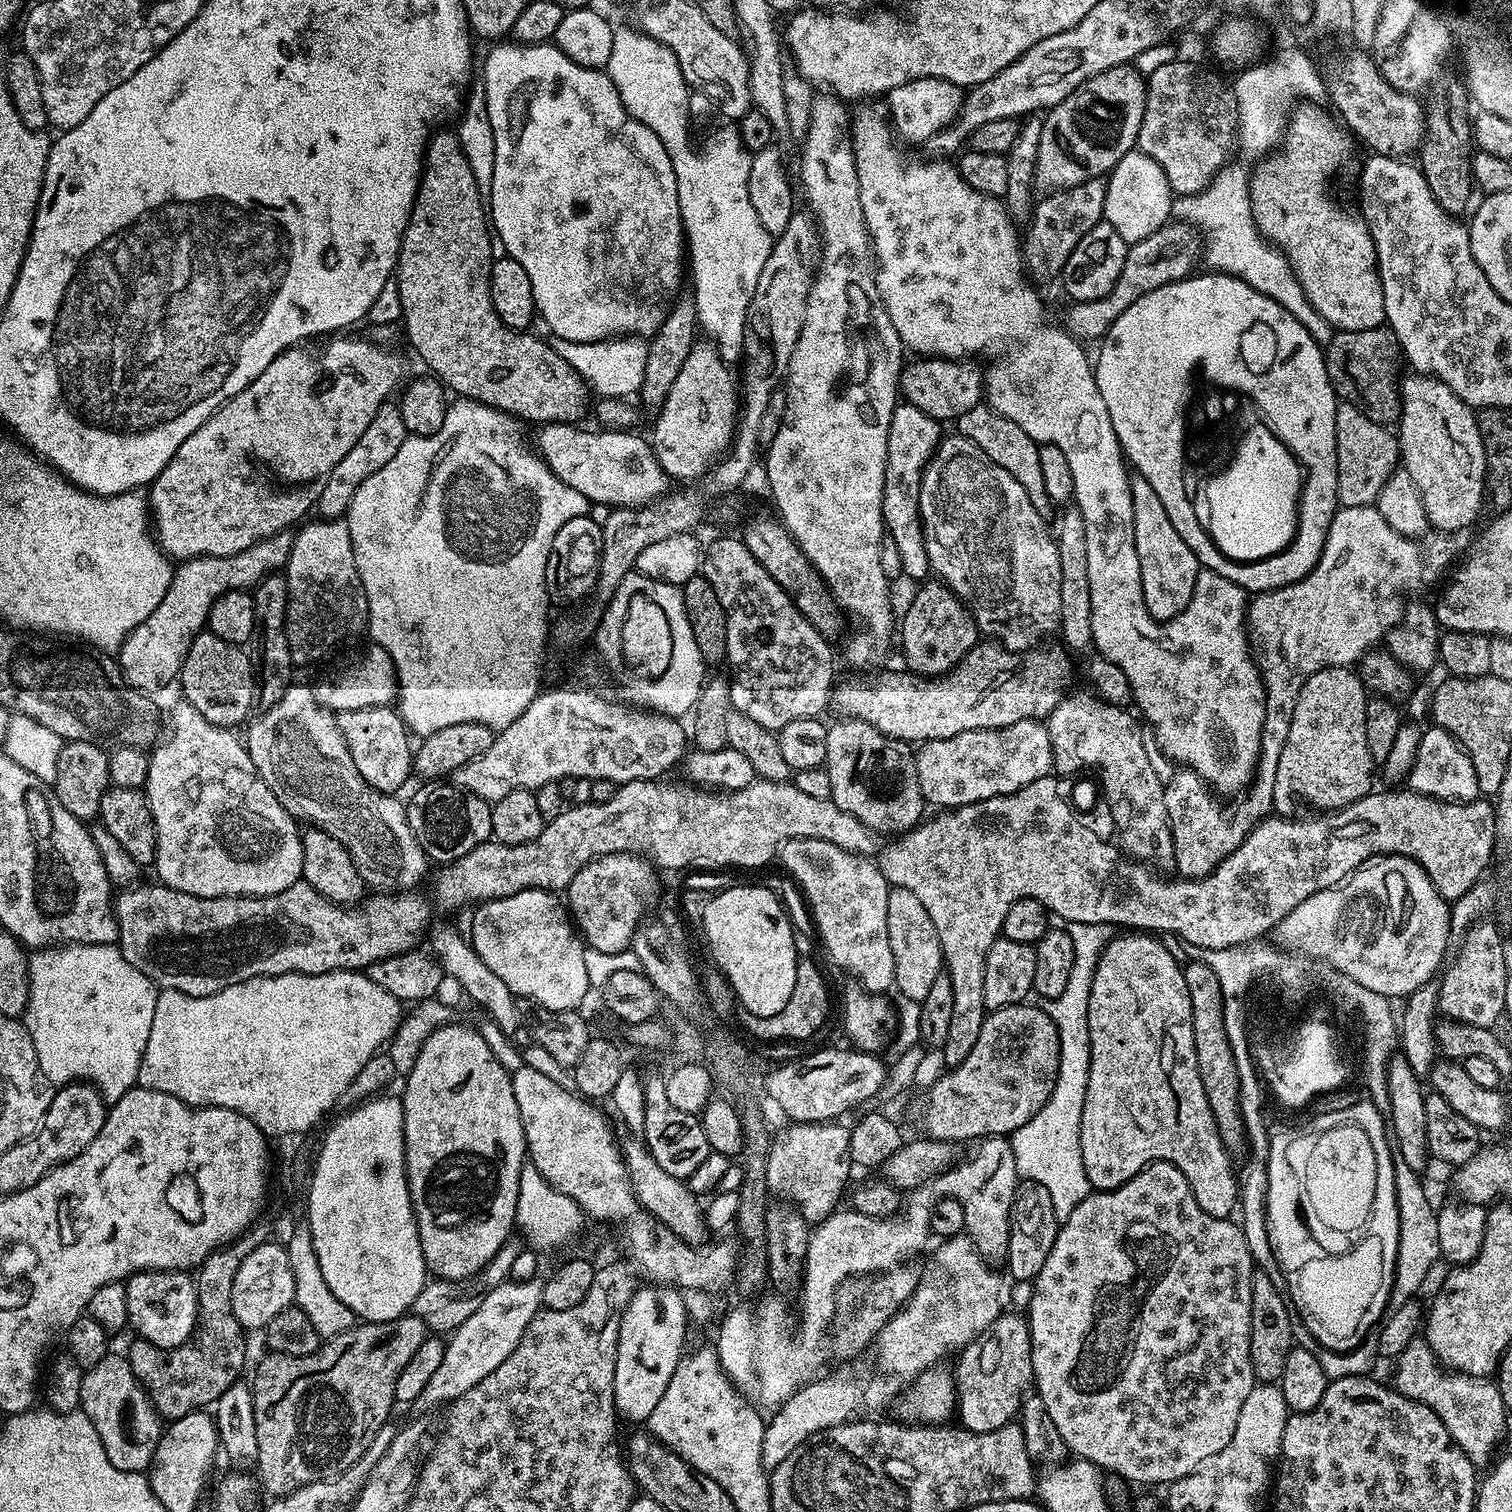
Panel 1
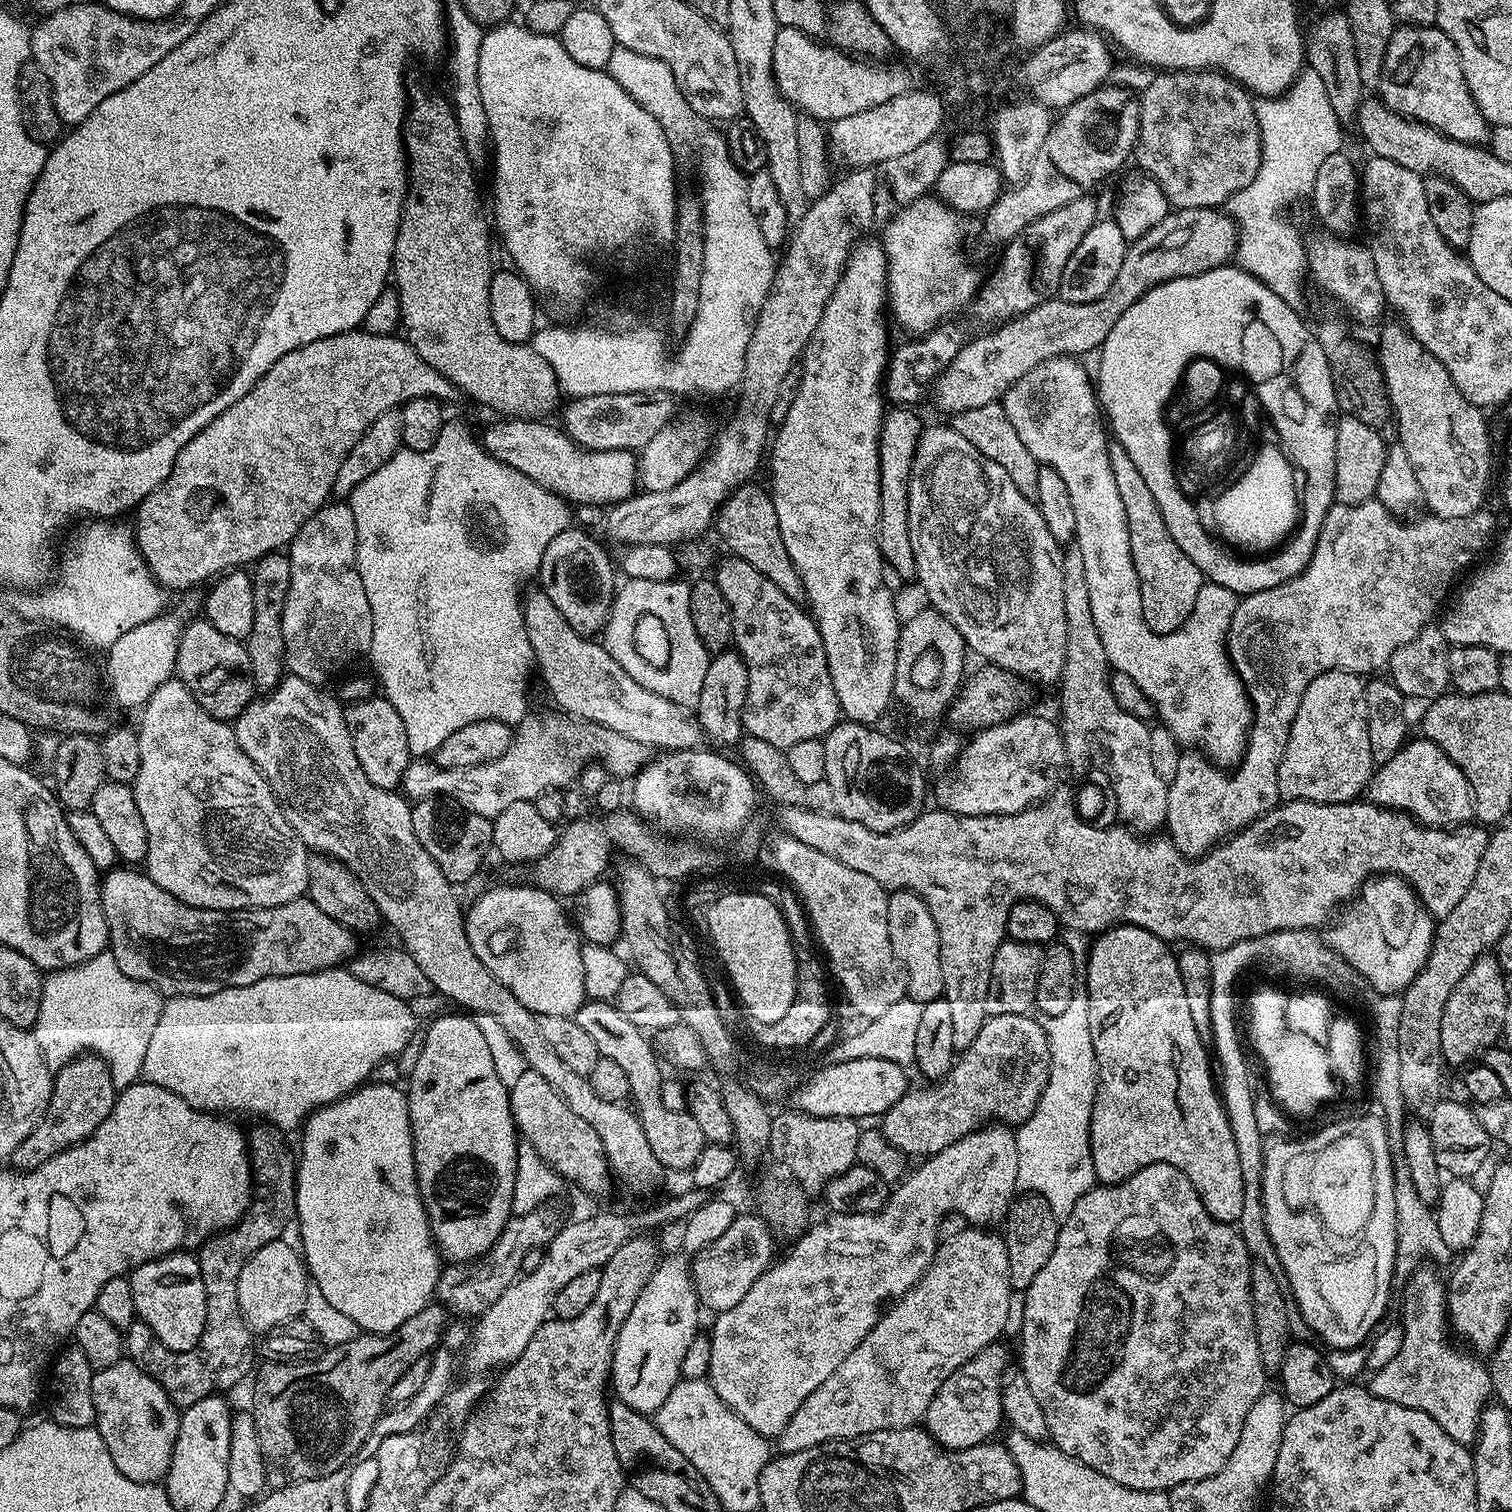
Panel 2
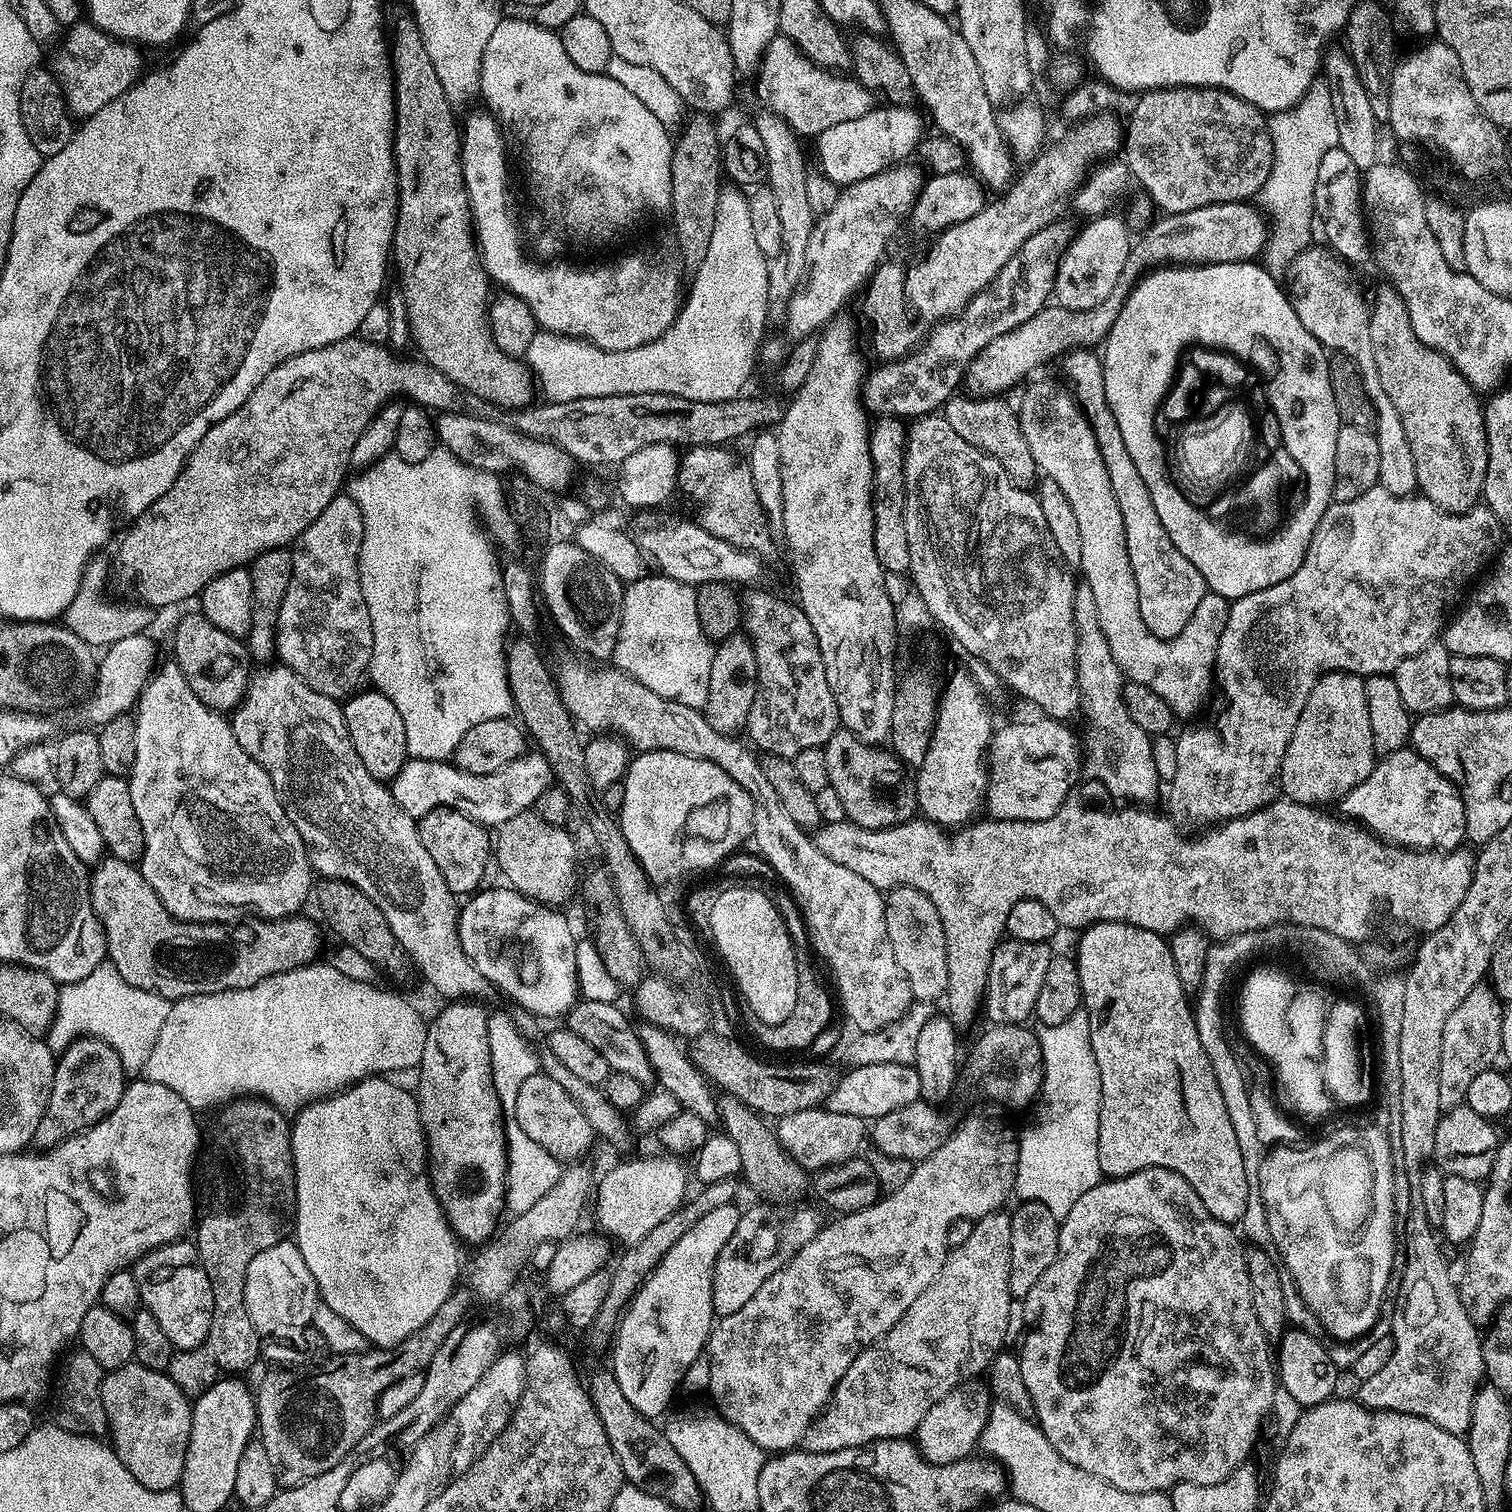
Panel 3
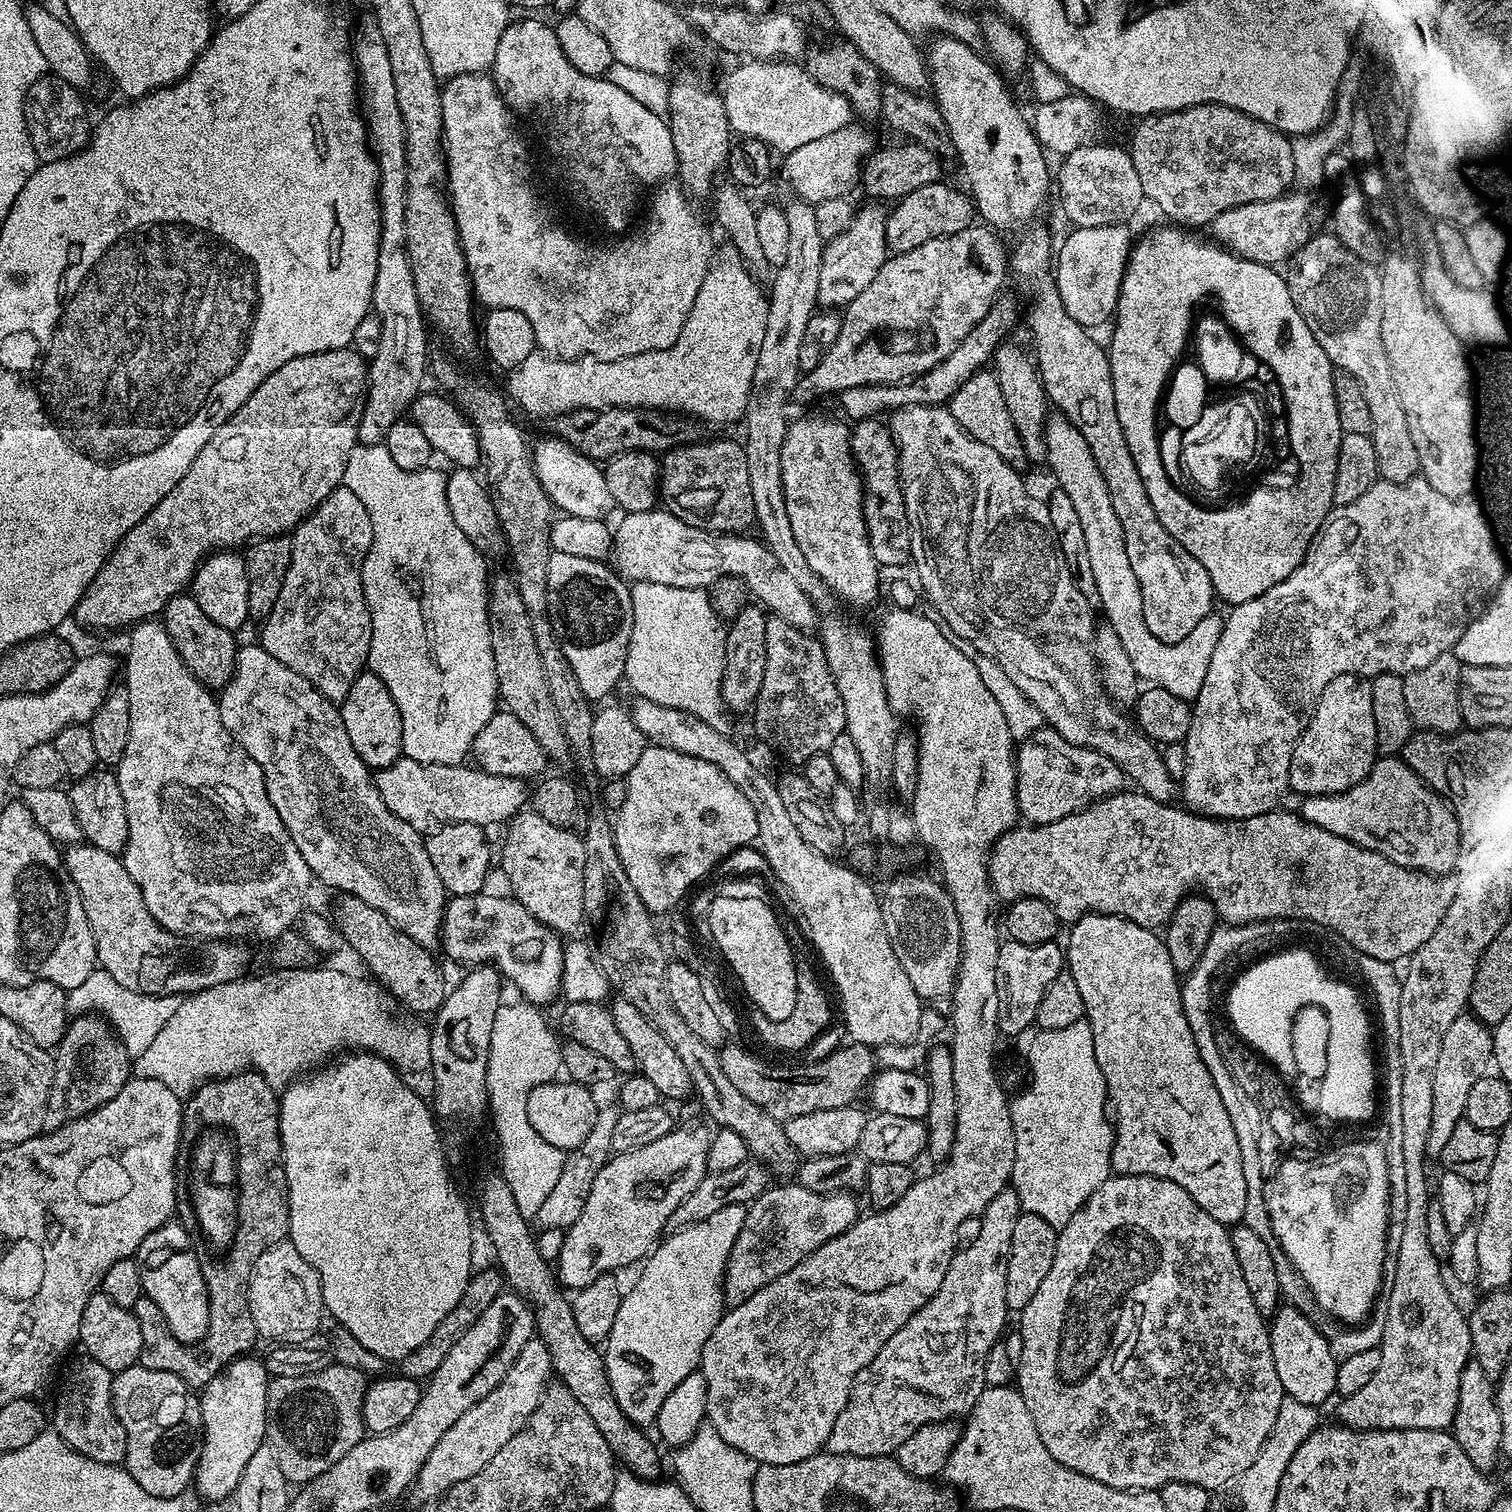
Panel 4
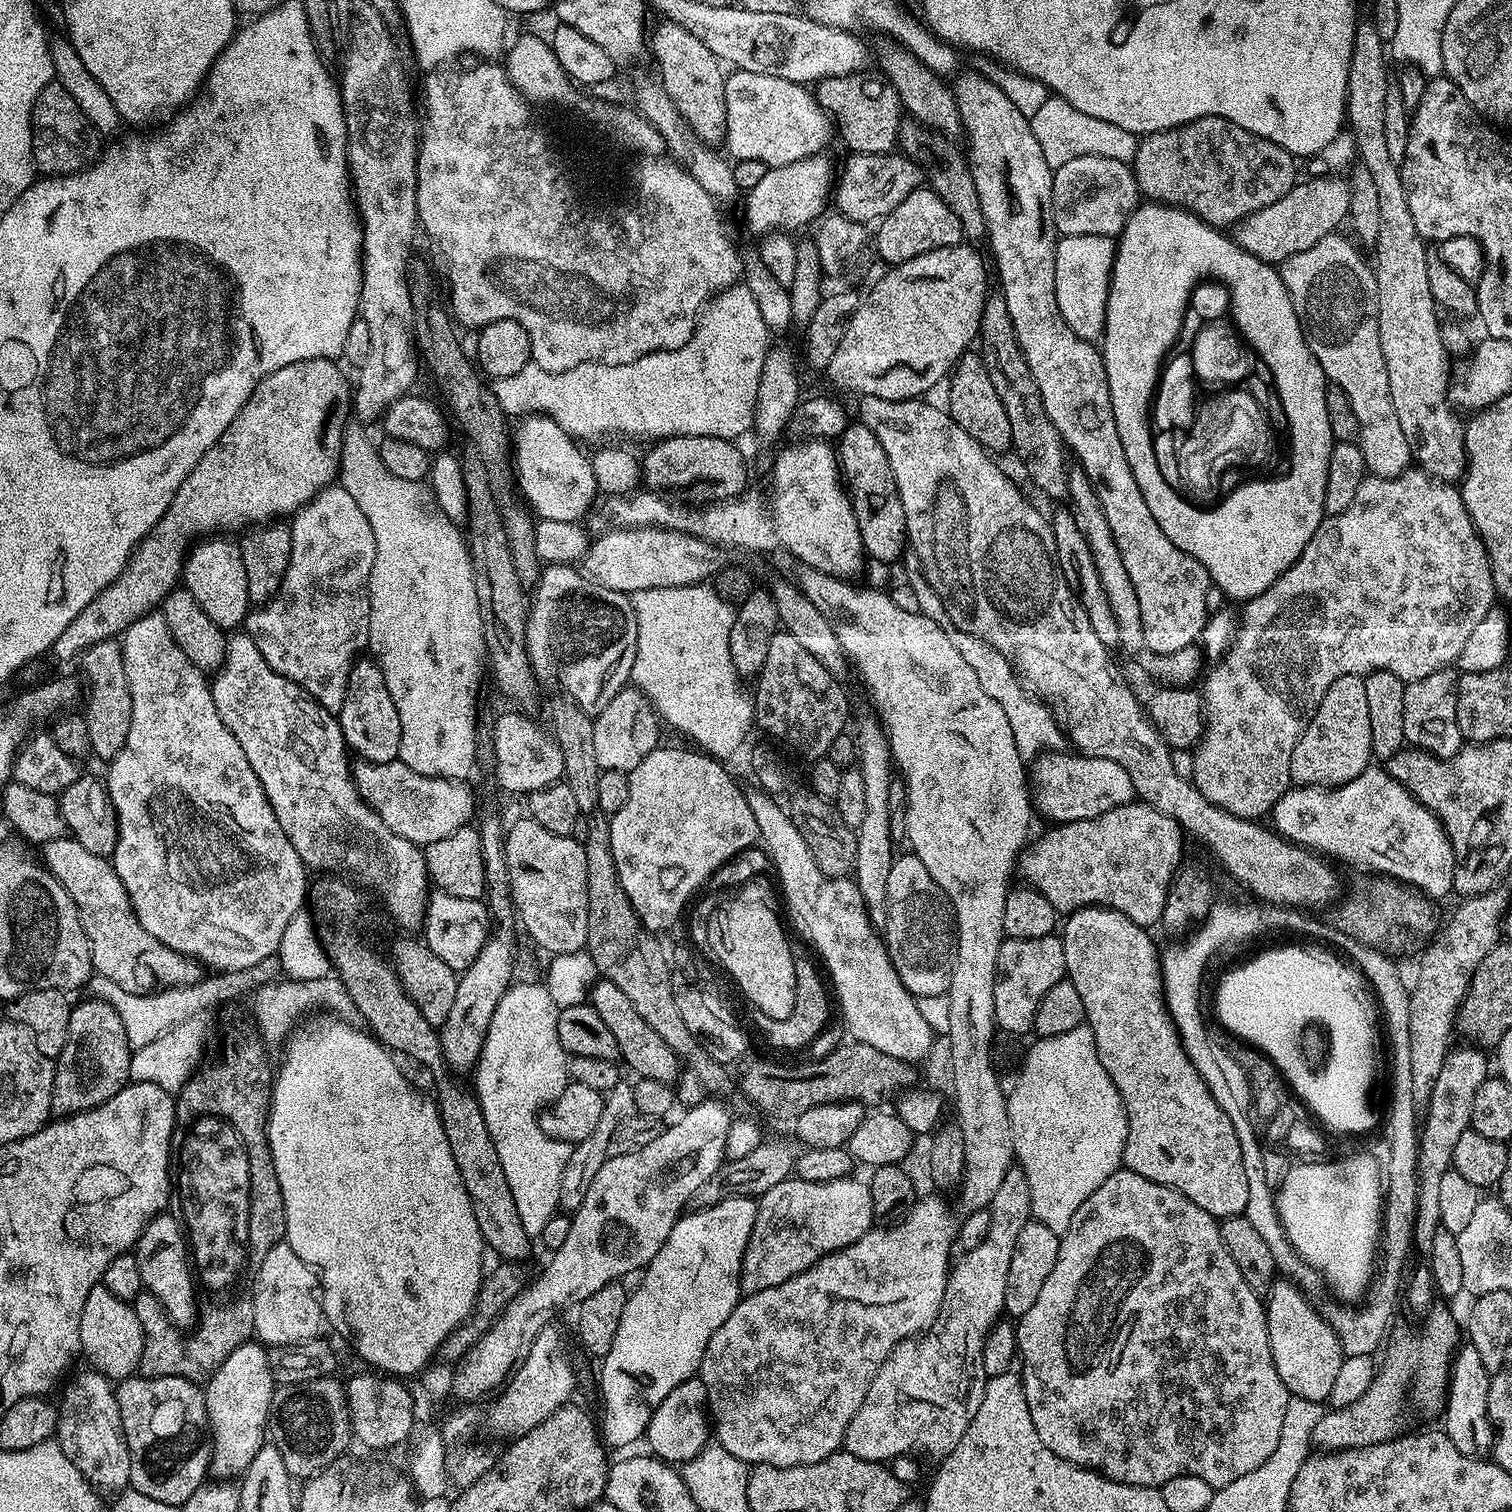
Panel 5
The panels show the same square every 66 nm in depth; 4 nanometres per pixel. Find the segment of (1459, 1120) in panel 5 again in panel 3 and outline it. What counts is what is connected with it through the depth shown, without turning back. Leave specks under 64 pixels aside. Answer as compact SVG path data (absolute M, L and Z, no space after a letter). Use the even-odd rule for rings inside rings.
M1477 986L1472 989L1462 1002L1458 1002L1458 1006L1454 1006L1454 1010L1450 1013L1450 1018L1446 1018L1446 1026L1442 1026L1442 1058L1438 1058L1438 1094L1440 1095L1440 1107L1449 1110L1456 1105L1464 1104L1464 1095L1470 1086L1470 1082L1474 1082L1474 1078L1478 1078L1478 1074L1489 1071L1493 1067L1492 1064L1497 1059L1501 1059L1502 1053L1502 1004L1499 997L1490 988Z

